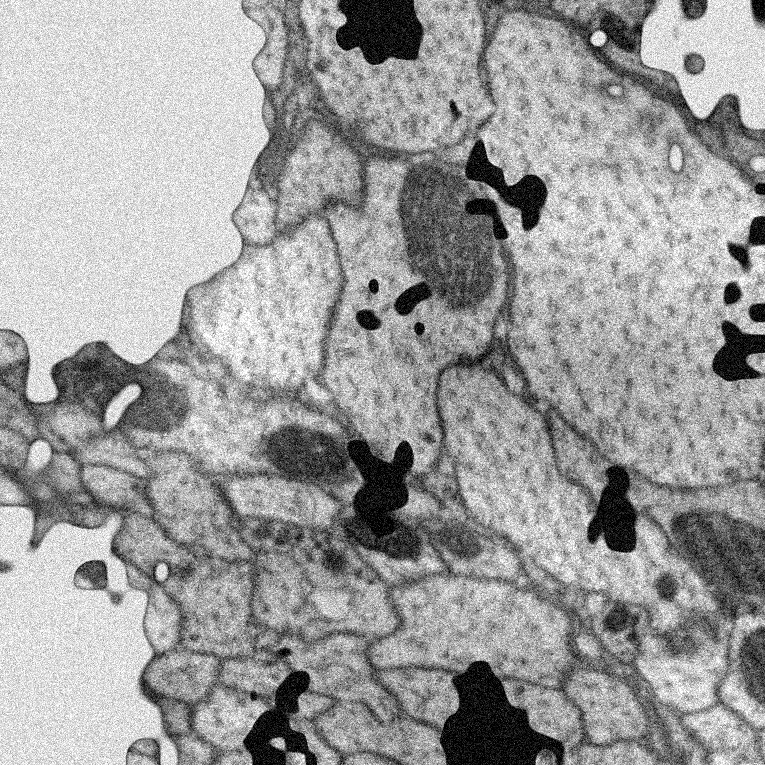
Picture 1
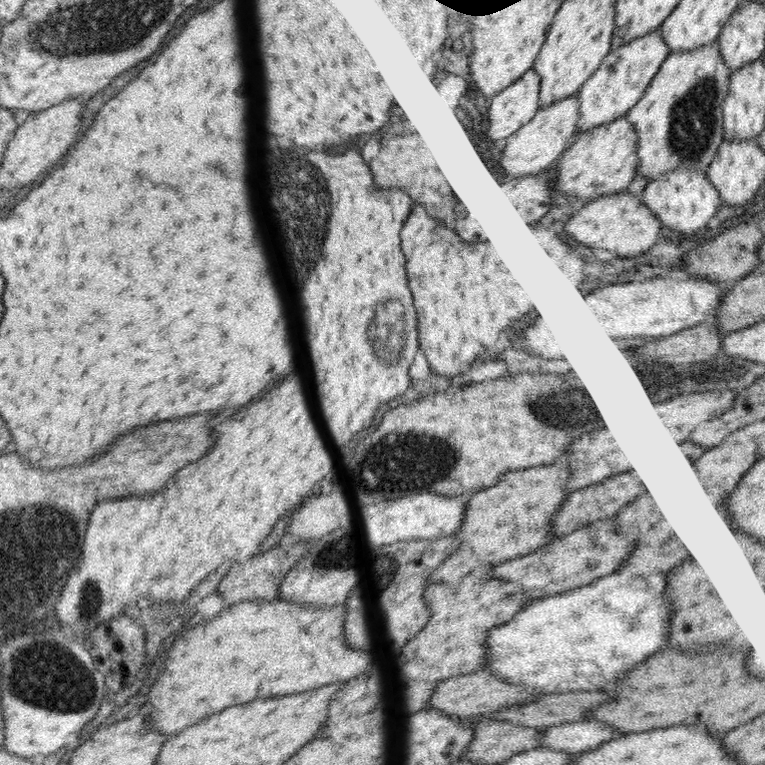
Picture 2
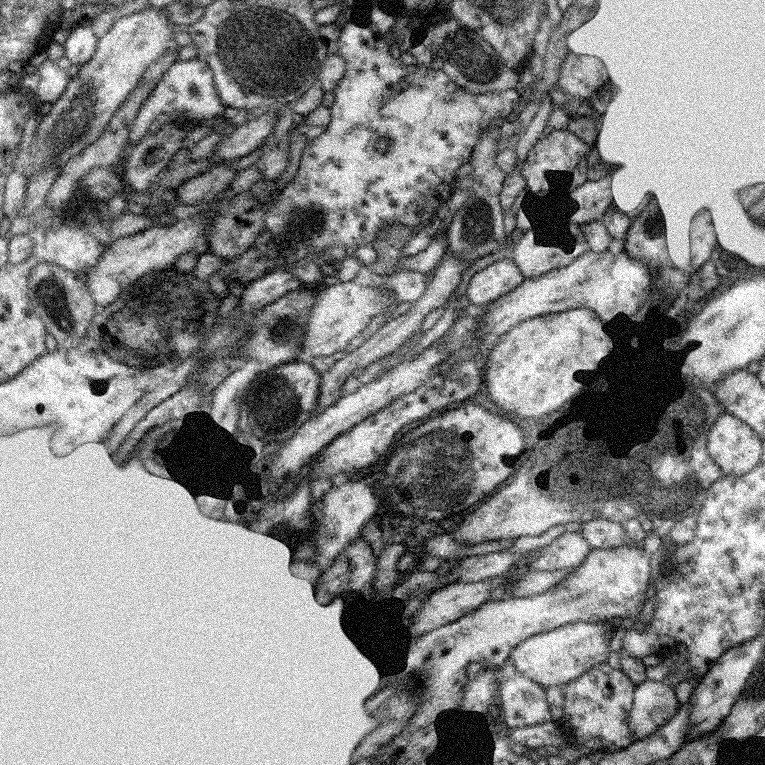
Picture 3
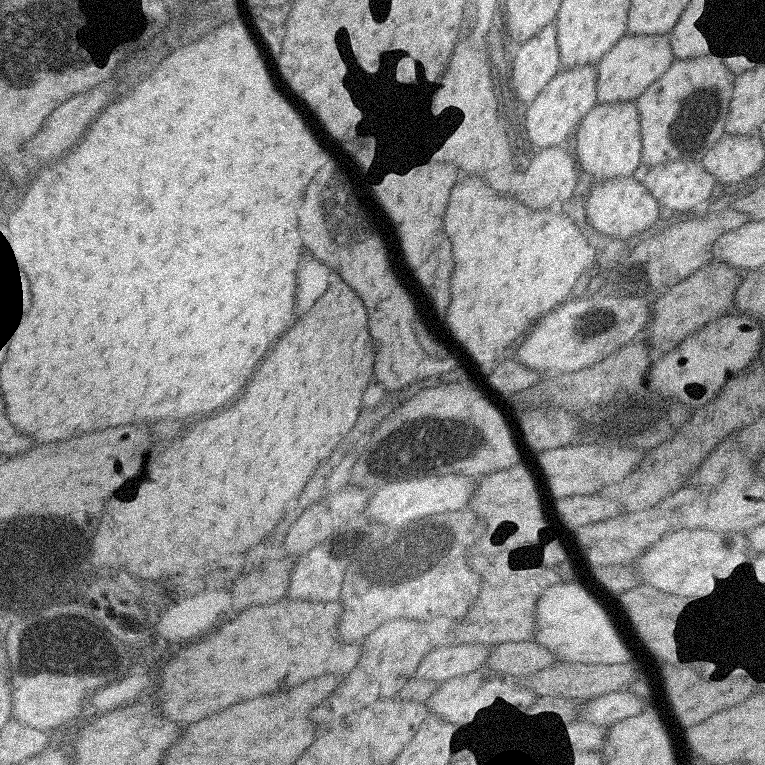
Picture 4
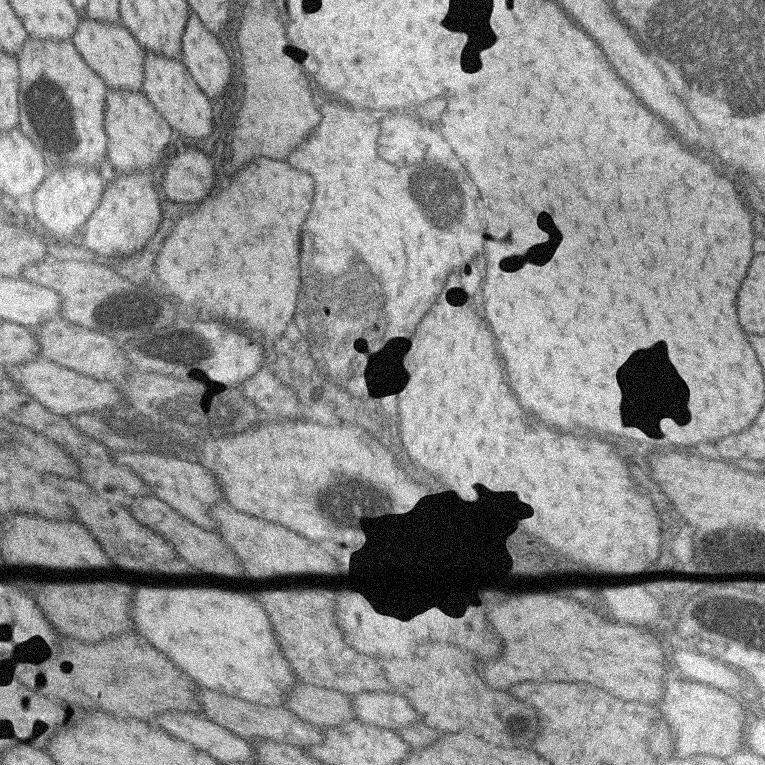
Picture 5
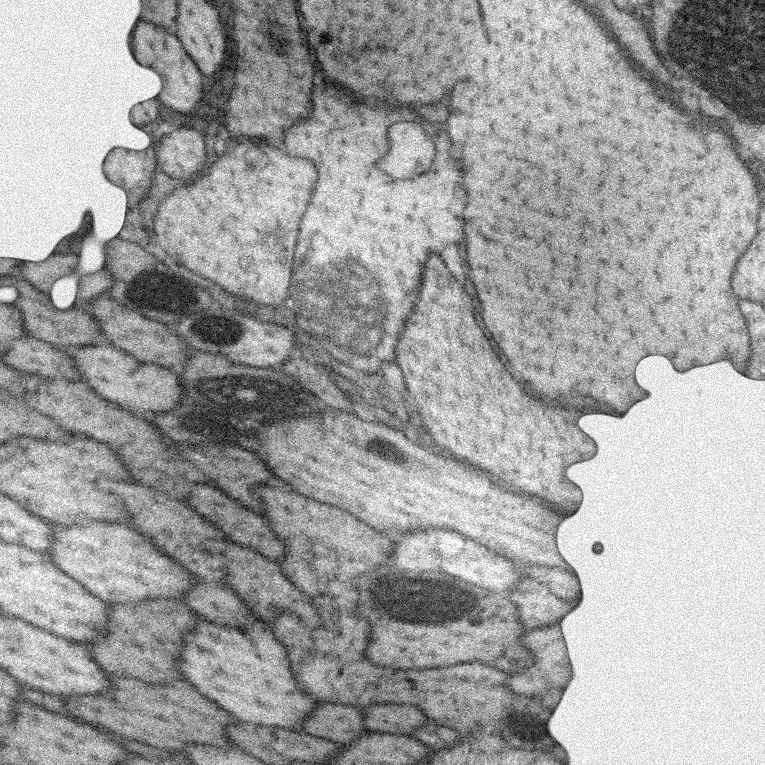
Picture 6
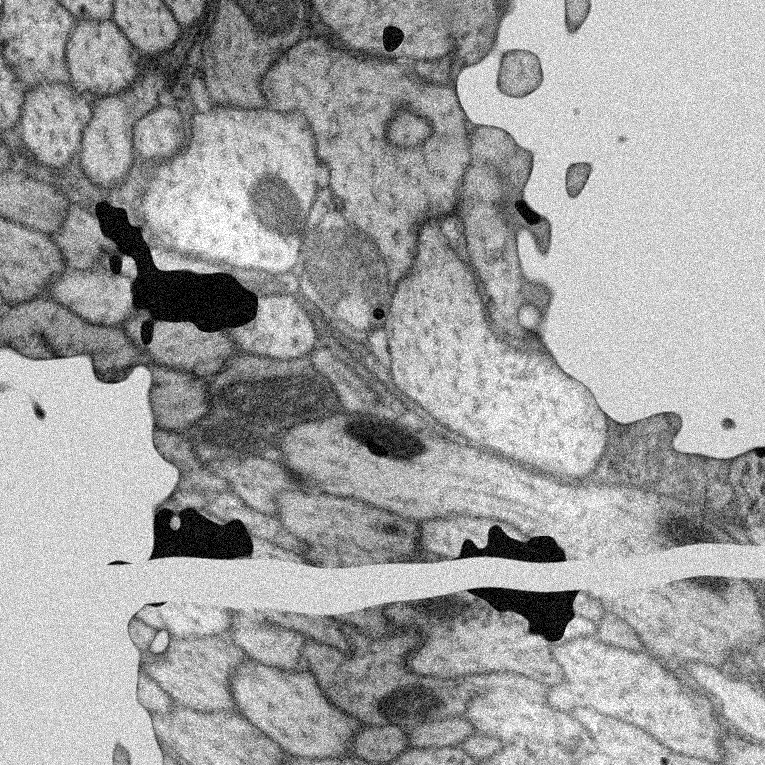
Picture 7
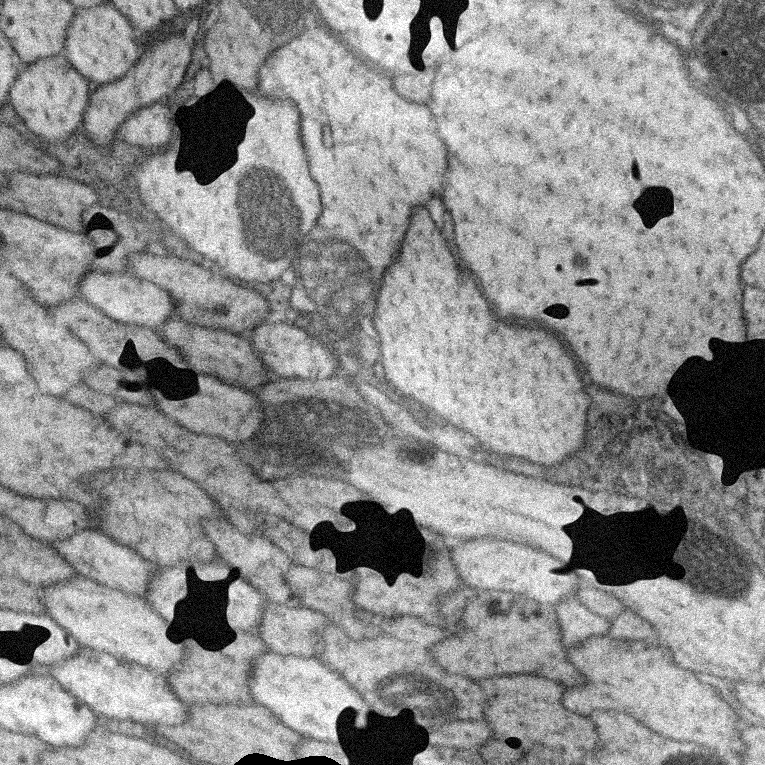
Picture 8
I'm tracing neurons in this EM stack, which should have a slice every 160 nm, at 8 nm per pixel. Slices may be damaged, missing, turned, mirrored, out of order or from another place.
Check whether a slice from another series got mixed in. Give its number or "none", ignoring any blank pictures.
3

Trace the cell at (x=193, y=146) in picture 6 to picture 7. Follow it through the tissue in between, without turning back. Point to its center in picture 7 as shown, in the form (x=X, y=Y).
(x=161, y=134)

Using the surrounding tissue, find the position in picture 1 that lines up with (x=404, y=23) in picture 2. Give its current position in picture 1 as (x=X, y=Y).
(x=332, y=4)

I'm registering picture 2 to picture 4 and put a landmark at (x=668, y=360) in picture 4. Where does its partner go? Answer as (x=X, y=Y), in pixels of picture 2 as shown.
(x=706, y=347)

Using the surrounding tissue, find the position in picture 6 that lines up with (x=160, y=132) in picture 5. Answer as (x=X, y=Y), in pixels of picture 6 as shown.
(x=165, y=122)

